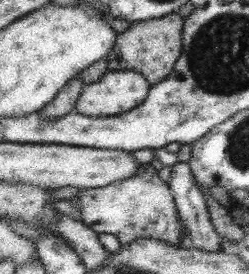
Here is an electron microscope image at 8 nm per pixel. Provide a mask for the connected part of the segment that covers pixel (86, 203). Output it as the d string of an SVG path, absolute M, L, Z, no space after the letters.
M140 163L129 177L112 181L102 188L79 188L79 193L70 202L78 207L80 221L90 230L112 234L120 245L137 238L151 238L177 247L187 245L172 191L150 163Z

